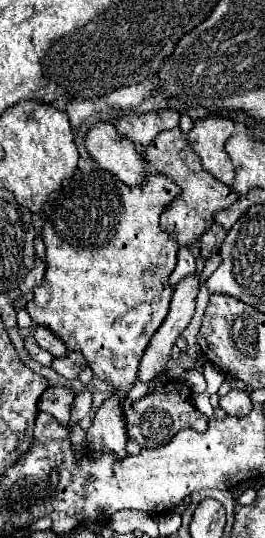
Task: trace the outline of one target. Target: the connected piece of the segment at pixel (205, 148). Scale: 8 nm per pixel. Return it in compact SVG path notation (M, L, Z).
M208 115L198 119L188 133L188 143L200 155L202 167L228 187L234 183L234 165L224 151L224 143L232 129L234 121L228 115Z

